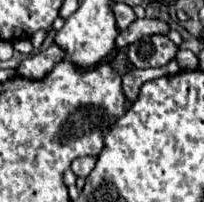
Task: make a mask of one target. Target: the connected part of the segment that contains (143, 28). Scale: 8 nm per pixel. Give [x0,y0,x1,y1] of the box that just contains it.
[116,18,170,48]

